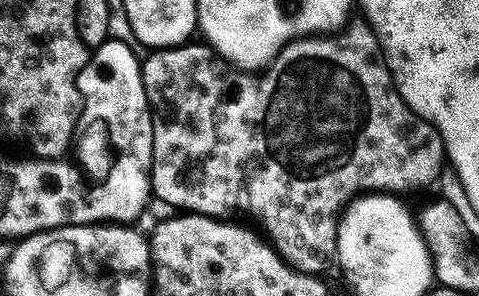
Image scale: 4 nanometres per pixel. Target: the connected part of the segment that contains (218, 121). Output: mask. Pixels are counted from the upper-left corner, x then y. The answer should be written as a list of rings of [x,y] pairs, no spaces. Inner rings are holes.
[[[356,20],[343,31],[344,42],[335,42],[332,36],[307,36],[283,46],[278,56],[259,73],[242,71],[224,61],[211,46],[185,44],[169,46],[166,50],[152,50],[143,59],[140,75],[146,88],[148,106],[152,109],[152,192],[153,195],[180,212],[205,214],[208,218],[231,219],[232,214],[249,214],[266,235],[273,250],[288,265],[301,274],[323,275],[328,265],[336,262],[336,233],[340,215],[361,192],[383,192],[404,196],[407,190],[420,190],[428,186],[446,166],[444,141],[435,126],[425,118],[419,118],[408,109],[396,85],[388,65],[384,62],[384,52],[371,26],[363,20]]]

